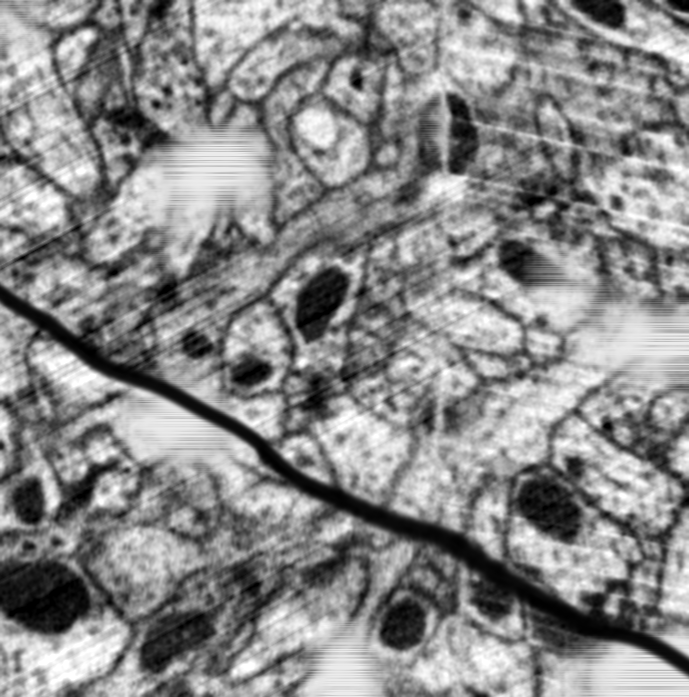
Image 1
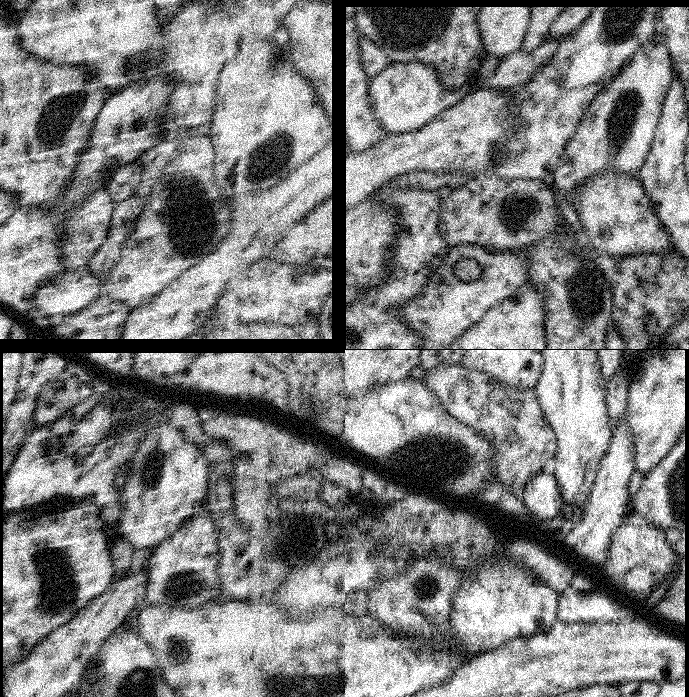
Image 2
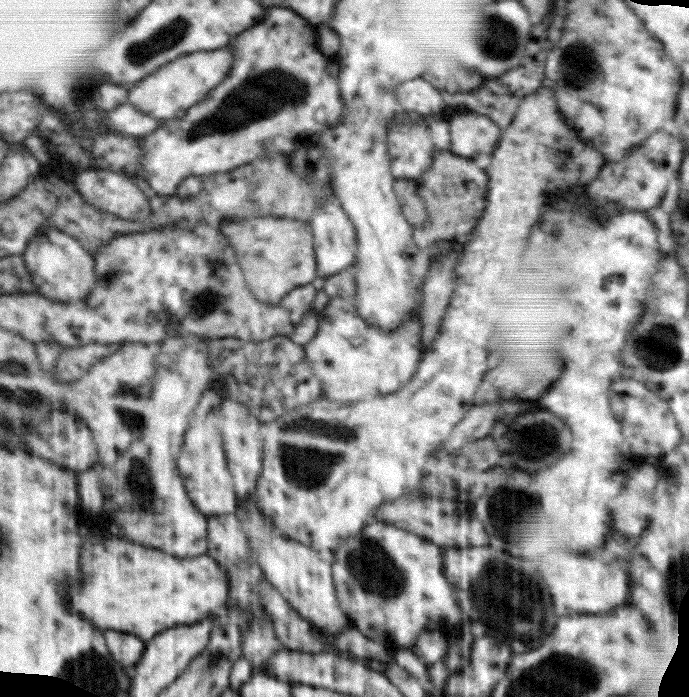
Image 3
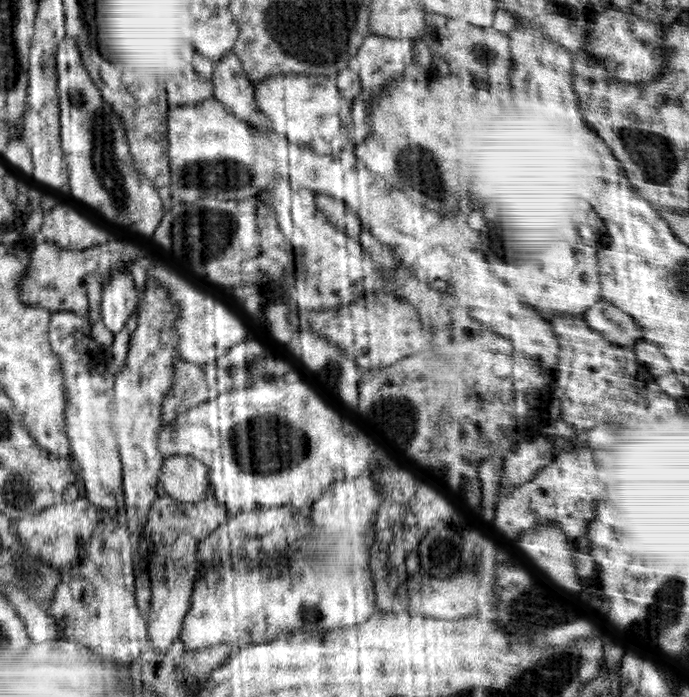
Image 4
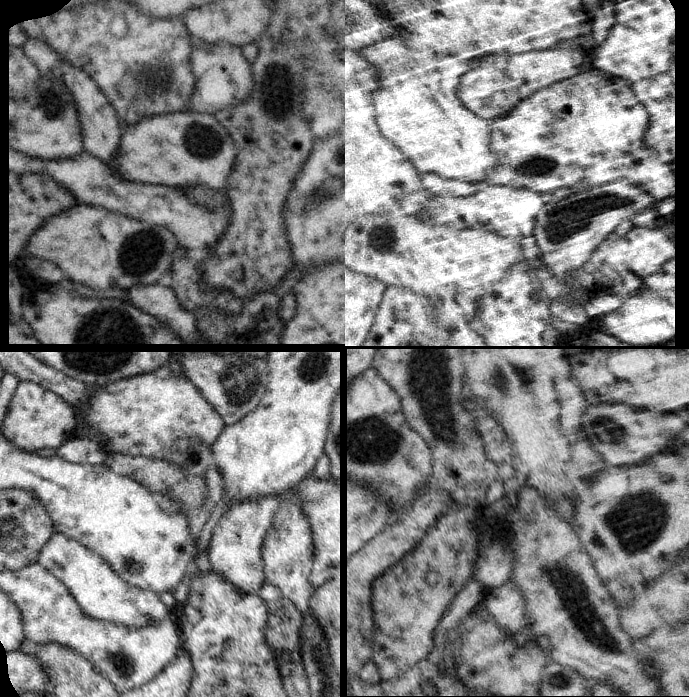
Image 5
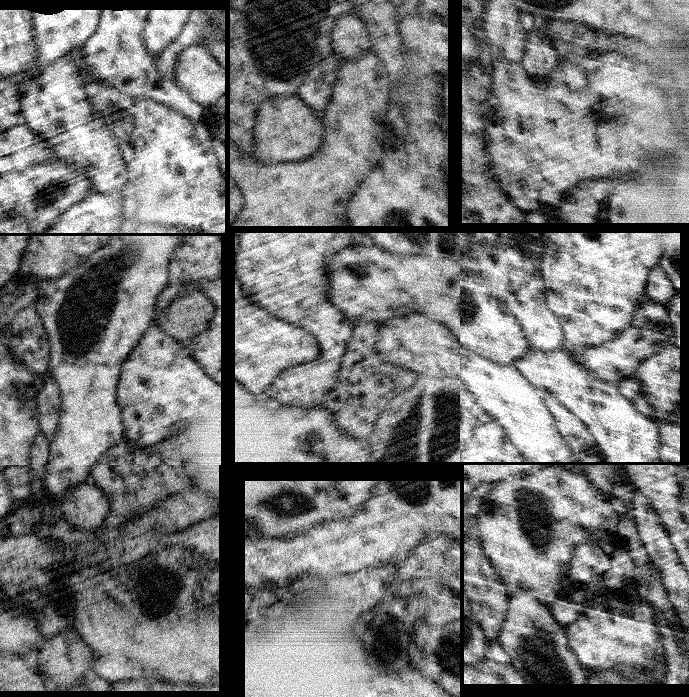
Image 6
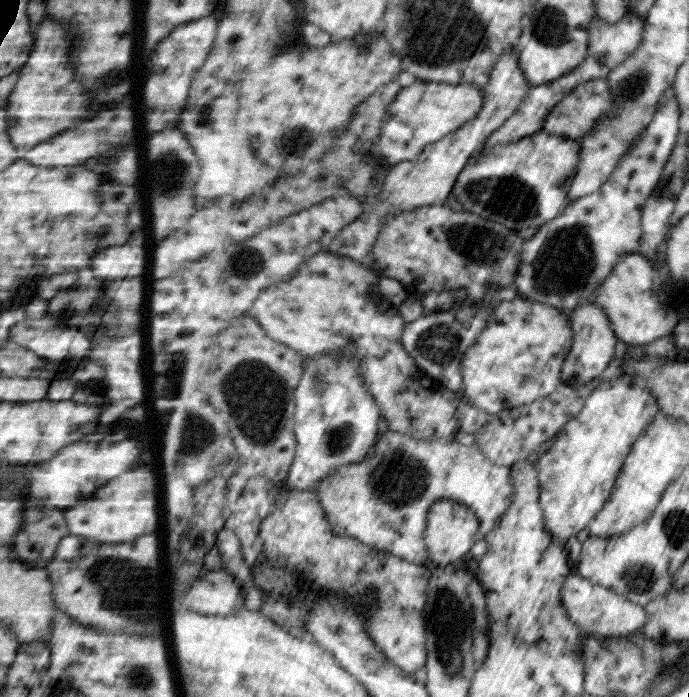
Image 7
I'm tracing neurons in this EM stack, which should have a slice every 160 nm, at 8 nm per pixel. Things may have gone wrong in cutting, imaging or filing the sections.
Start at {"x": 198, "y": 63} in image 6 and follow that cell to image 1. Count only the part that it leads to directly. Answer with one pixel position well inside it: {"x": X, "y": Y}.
{"x": 263, "y": 65}

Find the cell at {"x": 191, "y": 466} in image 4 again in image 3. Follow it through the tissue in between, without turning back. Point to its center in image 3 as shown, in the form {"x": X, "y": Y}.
{"x": 471, "y": 132}

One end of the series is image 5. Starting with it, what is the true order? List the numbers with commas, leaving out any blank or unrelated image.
5, 7, 4, 2, 6, 3, 1

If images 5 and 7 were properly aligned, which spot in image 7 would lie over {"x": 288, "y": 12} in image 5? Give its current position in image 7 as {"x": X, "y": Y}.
{"x": 280, "y": 15}

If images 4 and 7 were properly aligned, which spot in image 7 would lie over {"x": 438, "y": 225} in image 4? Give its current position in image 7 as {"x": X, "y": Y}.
{"x": 252, "y": 196}

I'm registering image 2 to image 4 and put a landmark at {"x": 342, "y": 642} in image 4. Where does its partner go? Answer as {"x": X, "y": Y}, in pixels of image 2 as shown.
{"x": 389, "y": 610}

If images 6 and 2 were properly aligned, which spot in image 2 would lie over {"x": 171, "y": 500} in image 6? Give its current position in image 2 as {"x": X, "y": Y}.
{"x": 473, "y": 479}

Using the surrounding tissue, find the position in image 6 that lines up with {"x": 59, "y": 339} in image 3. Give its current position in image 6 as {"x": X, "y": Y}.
{"x": 371, "y": 147}

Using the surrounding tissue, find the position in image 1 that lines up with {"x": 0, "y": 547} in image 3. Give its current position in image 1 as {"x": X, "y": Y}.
{"x": 611, "y": 134}

